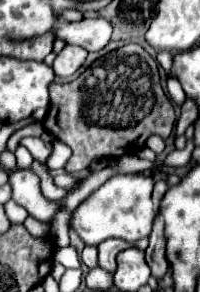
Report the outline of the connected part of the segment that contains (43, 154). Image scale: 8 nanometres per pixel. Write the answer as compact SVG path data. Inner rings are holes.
M23 138L19 144L25 146L31 152L31 156L35 160L39 160L39 162L45 162L47 156L51 154L51 144L45 142L45 140L41 140L41 138Z

